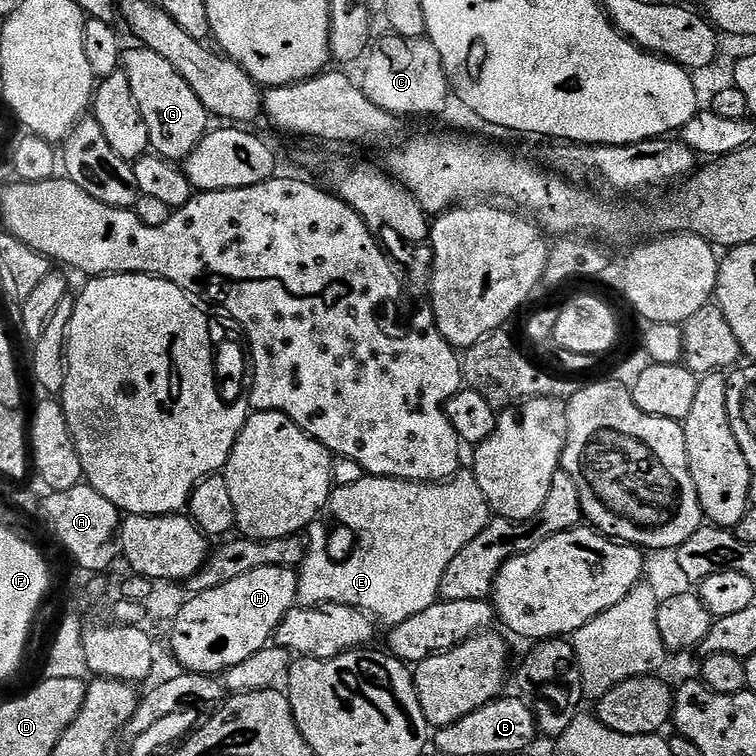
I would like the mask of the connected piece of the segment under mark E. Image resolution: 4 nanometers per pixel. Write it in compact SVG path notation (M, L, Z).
M461 470L449 480L438 484L420 484L416 480L395 480L389 476L365 475L354 486L333 487L327 511L356 539L356 549L341 564L335 564L328 553L328 536L324 532L309 531L306 536L304 562L298 569L300 585L297 601L305 608L319 608L321 604L345 604L367 612L385 625L406 622L414 614L422 614L440 600L442 574L462 550L478 534L482 534L490 519L486 494L482 494L471 471Z

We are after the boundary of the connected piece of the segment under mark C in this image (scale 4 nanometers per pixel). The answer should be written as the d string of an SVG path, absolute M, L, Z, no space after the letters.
M385 34L371 45L366 59L363 61L364 80L362 87L366 98L374 102L374 106L382 106L390 114L401 118L408 116L436 116L448 108L450 89L446 70L442 66L442 58L438 58L438 50L427 38L402 38Z

